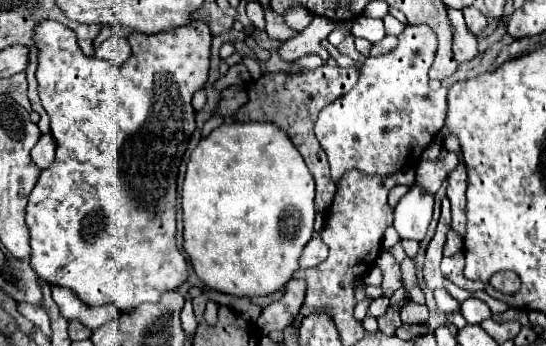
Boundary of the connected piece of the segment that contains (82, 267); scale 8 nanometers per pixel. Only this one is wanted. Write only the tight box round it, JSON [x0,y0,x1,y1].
[26,19,212,313]

